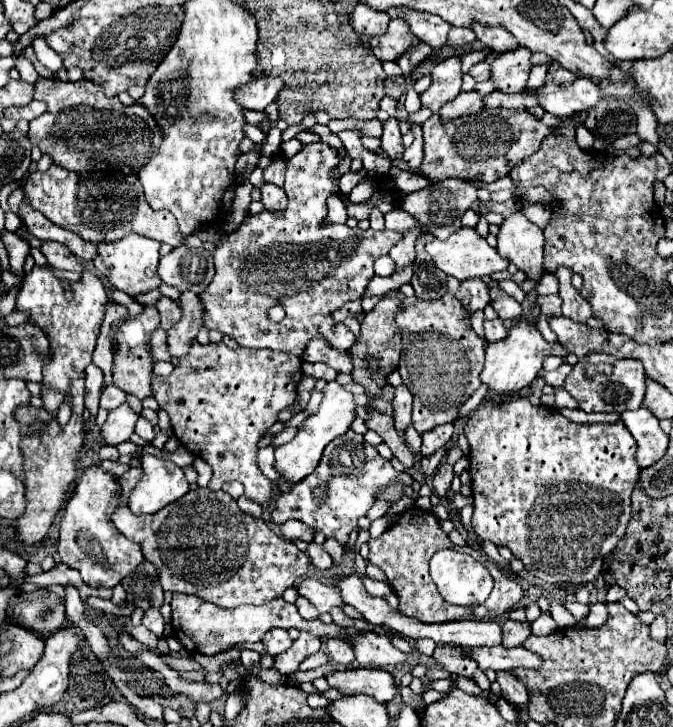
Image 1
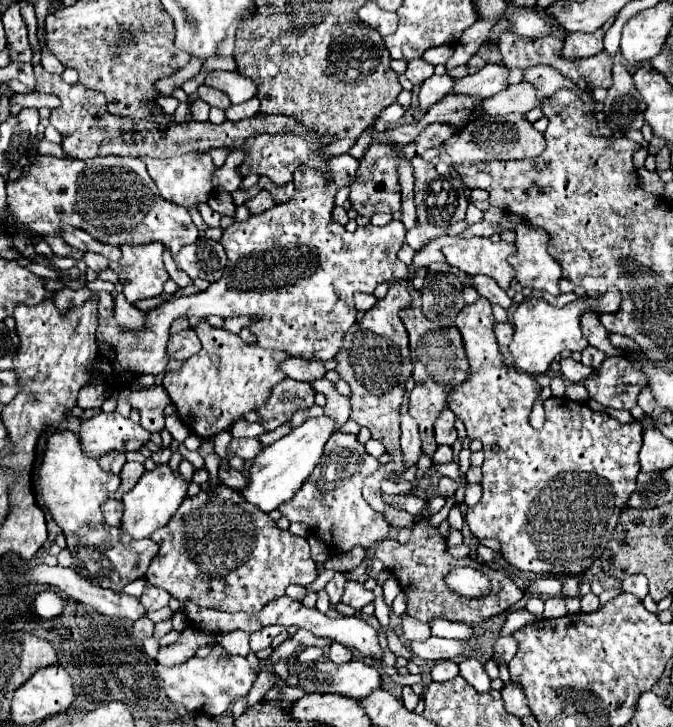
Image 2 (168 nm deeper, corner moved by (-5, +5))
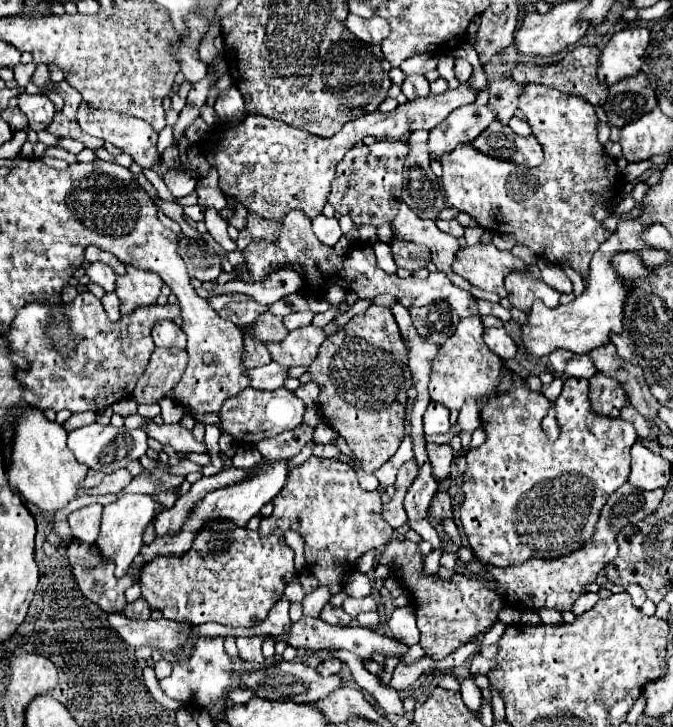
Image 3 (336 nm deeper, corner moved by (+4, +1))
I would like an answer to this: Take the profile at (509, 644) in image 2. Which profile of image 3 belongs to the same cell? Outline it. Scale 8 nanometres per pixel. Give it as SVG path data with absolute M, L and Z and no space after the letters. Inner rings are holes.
M476 654L476 656L472 658L472 664L470 664L470 674L472 674L472 676L476 676L476 674L486 674L486 672L490 672L490 670L492 670L492 660L488 660L488 658L480 656L480 654Z

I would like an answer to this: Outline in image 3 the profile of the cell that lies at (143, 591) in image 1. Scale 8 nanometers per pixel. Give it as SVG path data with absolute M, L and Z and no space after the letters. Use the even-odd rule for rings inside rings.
M140 598L132 604L126 604L124 616L132 618L132 620L148 620L150 618L150 608L148 608L148 604L144 604L144 598Z

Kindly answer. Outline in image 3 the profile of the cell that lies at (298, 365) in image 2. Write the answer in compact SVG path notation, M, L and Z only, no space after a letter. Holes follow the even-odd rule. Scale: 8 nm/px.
M270 362L268 366L246 370L246 376L250 378L250 386L258 390L276 390L284 384L286 372L276 362Z

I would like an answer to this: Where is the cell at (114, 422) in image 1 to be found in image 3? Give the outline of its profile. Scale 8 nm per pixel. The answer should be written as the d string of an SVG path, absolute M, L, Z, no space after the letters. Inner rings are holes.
M90 424L84 428L78 428L68 434L68 448L74 452L76 460L86 464L92 470L112 474L120 468L126 468L128 462L138 460L142 454L146 454L148 444L146 444L146 432L144 430L128 430L128 428L114 428L114 426L104 426L104 424Z

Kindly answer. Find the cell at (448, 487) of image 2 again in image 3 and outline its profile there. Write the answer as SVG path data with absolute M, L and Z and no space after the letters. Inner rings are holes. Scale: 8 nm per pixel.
M436 492L436 496L432 498L430 502L430 516L438 522L444 522L444 520L452 520L454 518L454 512L452 512L452 500L450 500L450 494L448 492Z

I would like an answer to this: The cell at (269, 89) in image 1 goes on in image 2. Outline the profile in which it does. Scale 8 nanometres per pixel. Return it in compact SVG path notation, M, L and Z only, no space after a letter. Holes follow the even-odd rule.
M209 72L207 80L209 80L207 86L225 92L231 104L241 104L257 94L257 84L237 72Z

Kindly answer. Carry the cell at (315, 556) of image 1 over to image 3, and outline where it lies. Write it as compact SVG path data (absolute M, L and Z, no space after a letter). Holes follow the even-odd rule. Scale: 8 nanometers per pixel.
M326 606L320 614L320 618L332 626L348 626L352 622L352 618L342 610L342 608L334 608L334 606Z

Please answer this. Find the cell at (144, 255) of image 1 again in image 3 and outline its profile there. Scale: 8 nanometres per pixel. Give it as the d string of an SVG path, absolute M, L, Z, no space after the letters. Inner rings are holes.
M126 266L126 274L118 276L116 280L116 294L120 298L120 314L126 316L140 306L156 304L162 286L164 282L160 276Z

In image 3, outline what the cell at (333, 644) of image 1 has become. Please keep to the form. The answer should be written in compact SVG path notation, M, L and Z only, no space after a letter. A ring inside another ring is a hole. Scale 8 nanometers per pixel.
M326 658L326 660L316 668L316 672L318 672L320 676L332 676L332 674L338 674L338 672L340 672L340 666L342 666L342 662L340 662L338 658Z

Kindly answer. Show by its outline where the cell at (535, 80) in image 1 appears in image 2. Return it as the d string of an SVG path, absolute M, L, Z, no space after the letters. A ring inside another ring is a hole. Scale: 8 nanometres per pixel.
M577 32L577 34L571 34L565 40L561 56L565 56L565 60L595 56L597 52L601 52L601 40L603 40L601 32L593 32L593 34Z

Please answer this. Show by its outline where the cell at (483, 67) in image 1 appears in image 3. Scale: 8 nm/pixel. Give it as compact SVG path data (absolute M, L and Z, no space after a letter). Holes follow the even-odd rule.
M456 58L454 72L456 72L456 78L458 78L458 82L466 82L466 80L472 76L472 66L470 66L466 60L462 60L462 58Z

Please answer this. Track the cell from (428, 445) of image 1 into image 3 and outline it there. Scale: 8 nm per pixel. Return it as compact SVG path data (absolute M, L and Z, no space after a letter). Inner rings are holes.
M430 402L424 414L424 434L444 434L450 428L450 410L438 402Z

